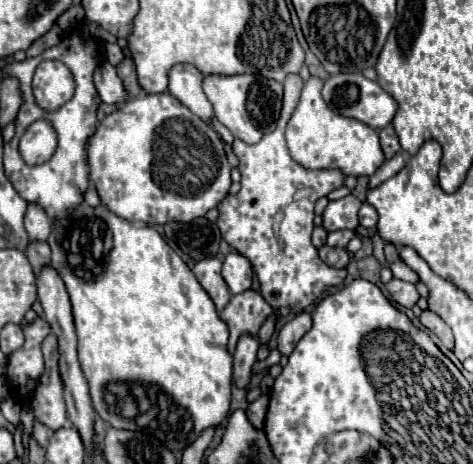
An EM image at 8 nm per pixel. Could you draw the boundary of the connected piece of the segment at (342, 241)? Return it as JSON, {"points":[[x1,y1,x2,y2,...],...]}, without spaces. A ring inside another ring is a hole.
{"points":[[336,230,336,232,330,232,328,234,328,246,340,246,340,248,346,248,346,244,350,242,350,238,354,238,354,232,352,230]]}

